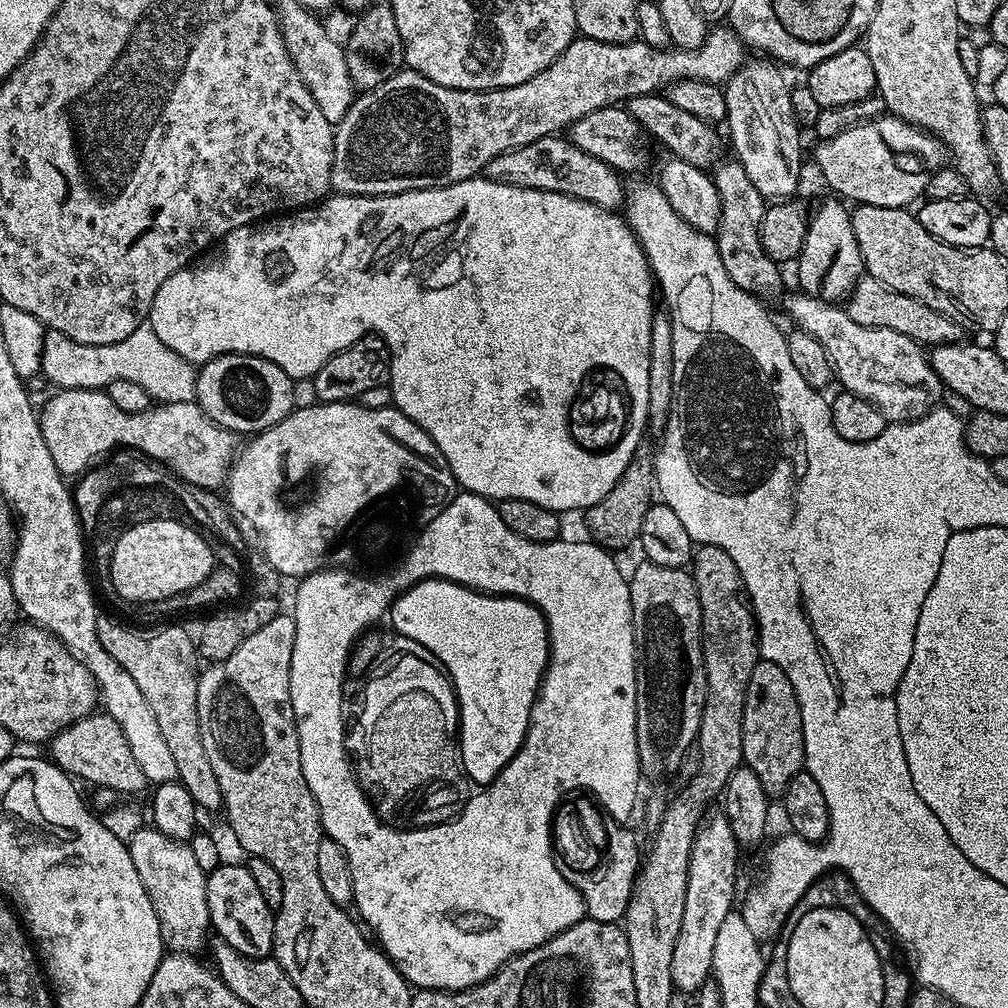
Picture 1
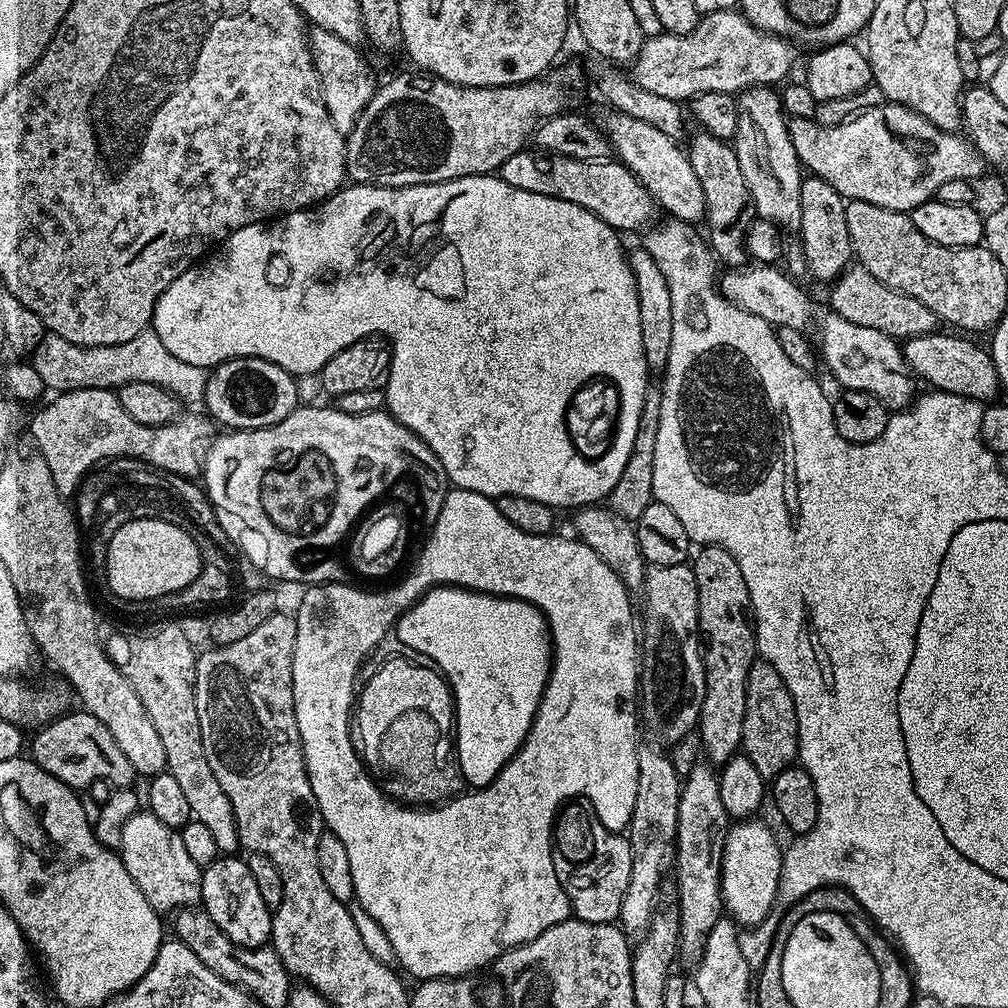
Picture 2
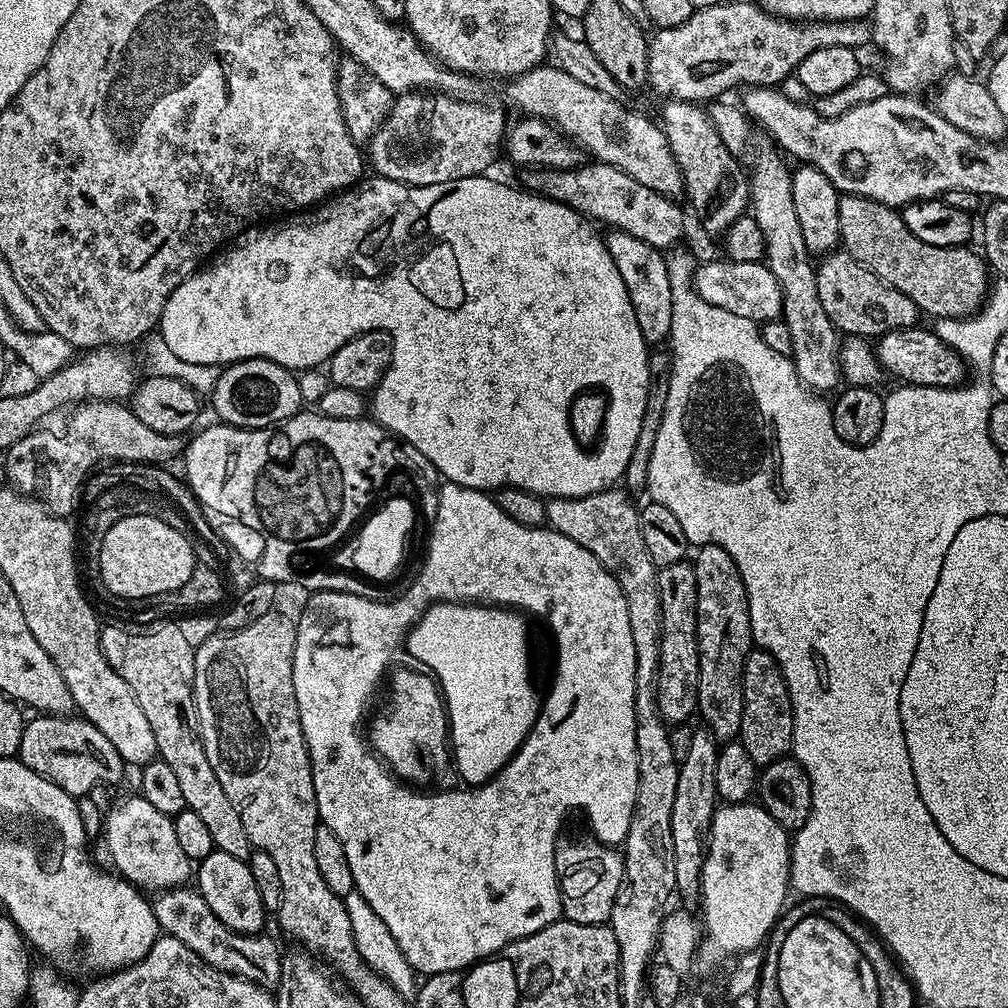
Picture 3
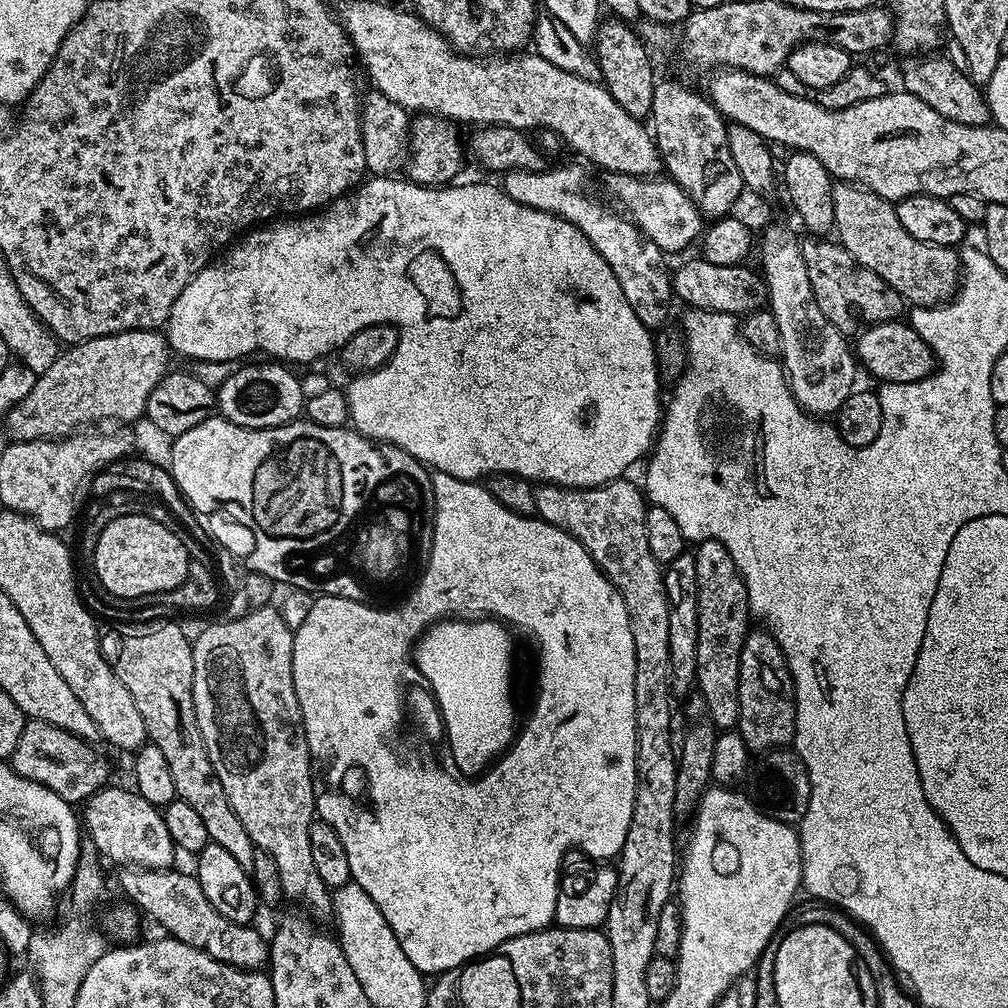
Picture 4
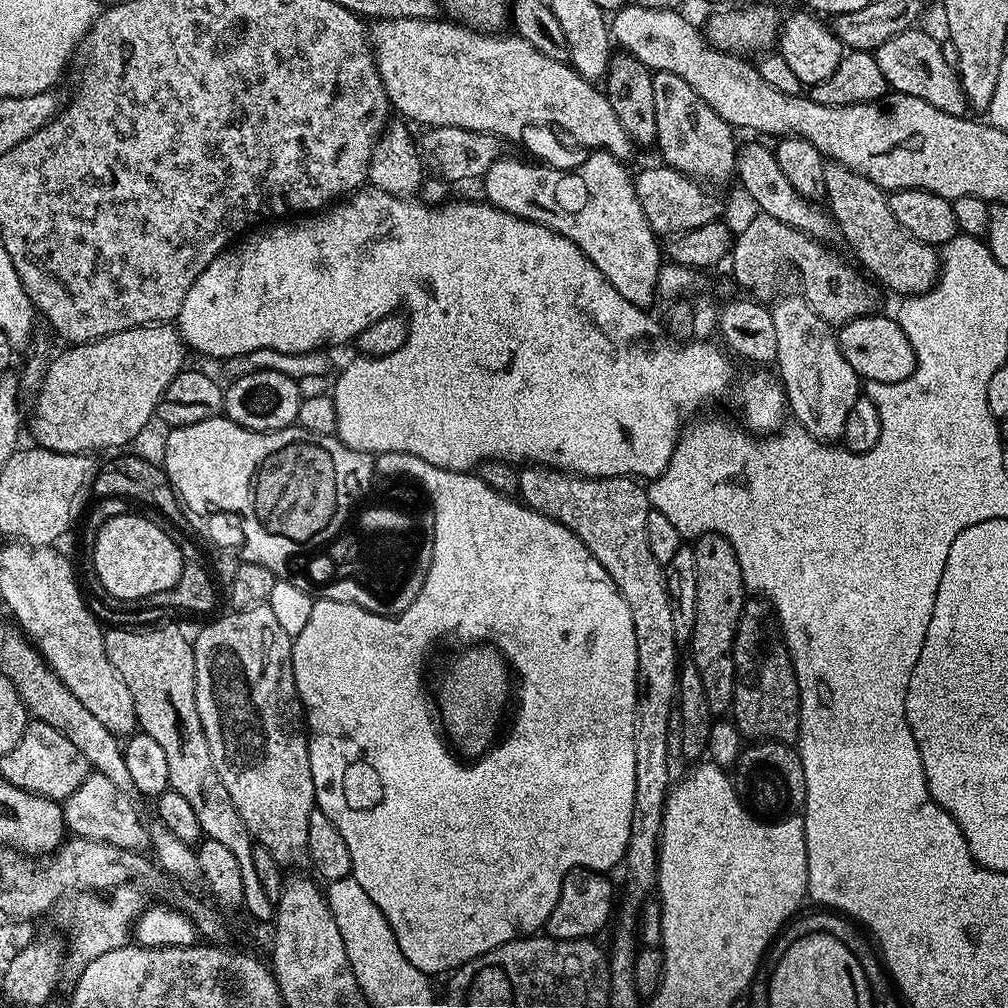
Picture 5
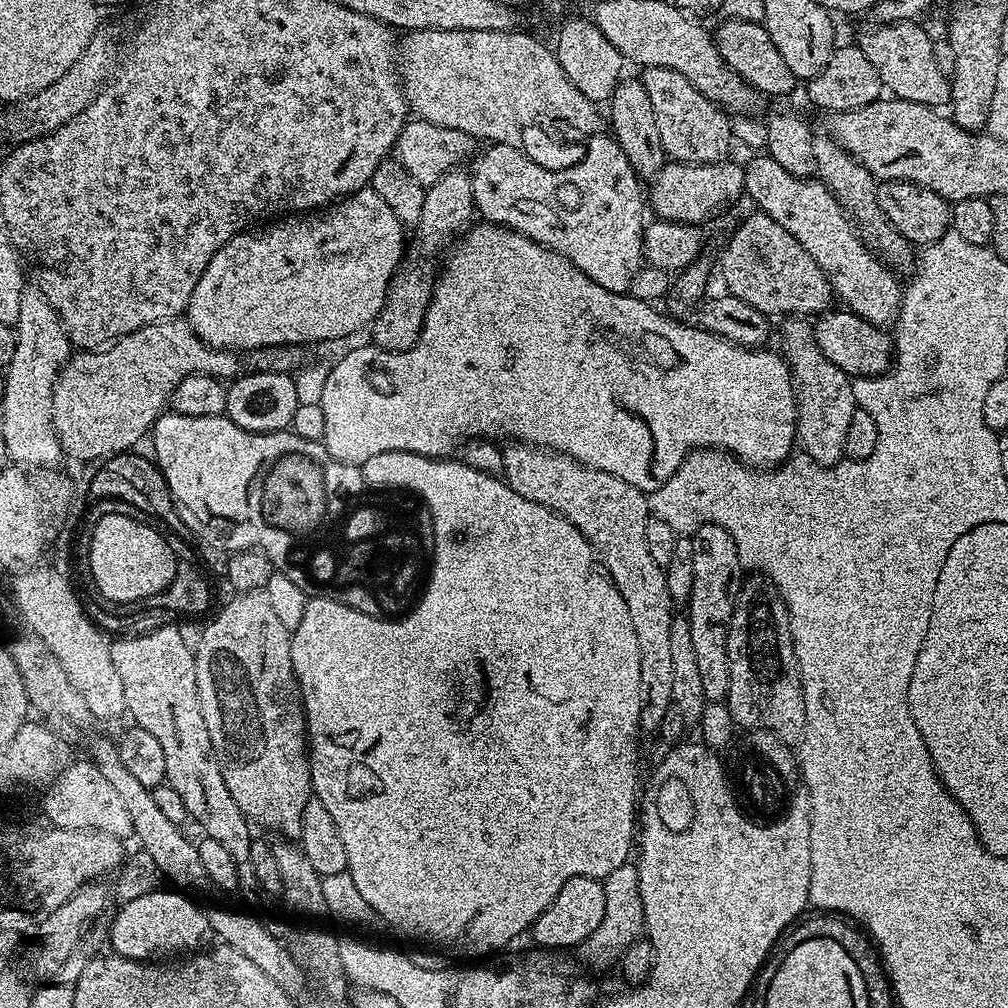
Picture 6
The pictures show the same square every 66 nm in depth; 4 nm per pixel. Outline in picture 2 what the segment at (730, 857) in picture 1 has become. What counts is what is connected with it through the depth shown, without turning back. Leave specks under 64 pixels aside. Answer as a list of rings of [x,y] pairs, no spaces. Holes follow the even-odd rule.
[[[707,762],[696,763],[688,776],[683,777],[678,802],[678,826],[674,845],[676,896],[680,906],[681,961],[702,960],[708,932],[722,917],[724,898],[720,894],[720,867],[724,857],[724,840],[728,836],[730,817],[718,794],[720,778],[717,769]]]

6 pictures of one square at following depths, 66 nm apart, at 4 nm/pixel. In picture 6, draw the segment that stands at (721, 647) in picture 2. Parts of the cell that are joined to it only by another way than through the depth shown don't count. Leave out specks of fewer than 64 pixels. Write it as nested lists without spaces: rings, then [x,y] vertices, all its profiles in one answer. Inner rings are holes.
[[[707,524],[691,533],[694,550],[694,586],[686,601],[686,615],[698,671],[702,677],[702,694],[705,701],[727,701],[730,690],[730,662],[728,661],[728,627],[734,614],[736,599],[742,583],[742,569],[738,546],[733,536],[722,526]]]

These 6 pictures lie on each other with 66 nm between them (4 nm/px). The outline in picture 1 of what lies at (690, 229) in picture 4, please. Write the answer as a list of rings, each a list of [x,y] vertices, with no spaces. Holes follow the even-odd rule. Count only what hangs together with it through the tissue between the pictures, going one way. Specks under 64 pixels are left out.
[[[560,134],[538,138],[526,146],[518,146],[514,150],[498,154],[498,158],[484,167],[483,175],[506,186],[522,186],[530,190],[546,190],[573,196],[608,211],[619,209],[624,200],[625,189],[621,175],[606,162],[578,150],[571,139]]]

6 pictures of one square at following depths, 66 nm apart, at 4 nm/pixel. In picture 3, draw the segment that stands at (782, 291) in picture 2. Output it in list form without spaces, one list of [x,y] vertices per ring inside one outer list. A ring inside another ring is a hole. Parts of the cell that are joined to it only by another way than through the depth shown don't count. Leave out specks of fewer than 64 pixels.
[[[727,258],[712,260],[709,264],[701,263],[692,280],[697,294],[706,298],[710,306],[718,306],[729,314],[738,314],[738,318],[750,318],[757,322],[781,319],[784,311],[782,290],[778,286],[778,278],[768,269],[767,263],[734,262]]]

